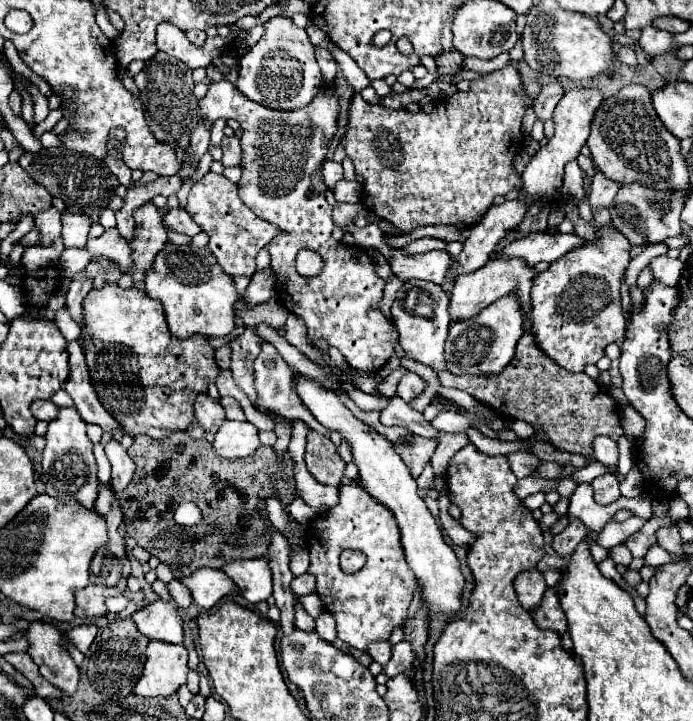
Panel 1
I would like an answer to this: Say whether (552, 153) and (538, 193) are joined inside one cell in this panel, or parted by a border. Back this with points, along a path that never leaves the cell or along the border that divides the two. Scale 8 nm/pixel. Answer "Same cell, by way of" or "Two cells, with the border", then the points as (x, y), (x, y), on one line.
Same cell, by way of (543, 183)

